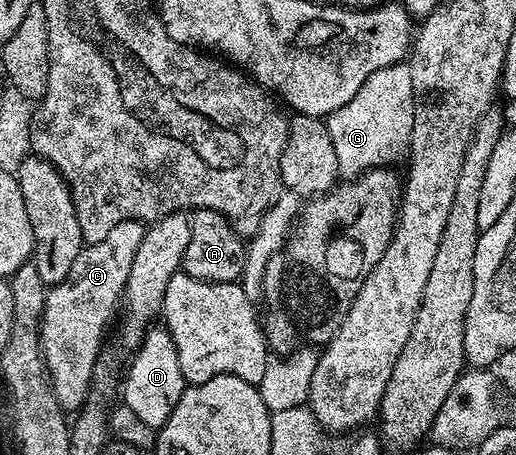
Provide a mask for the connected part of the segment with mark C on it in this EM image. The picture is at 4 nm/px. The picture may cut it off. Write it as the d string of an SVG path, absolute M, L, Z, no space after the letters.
M141 222L116 224L104 240L91 246L83 245L76 264L72 264L72 272L68 272L60 285L47 289L40 328L42 359L46 361L50 386L63 411L77 412L88 400L98 356L104 350L102 337L106 334L106 325L109 322L111 325L119 309L122 292L132 272L132 259L145 235L146 226Z

